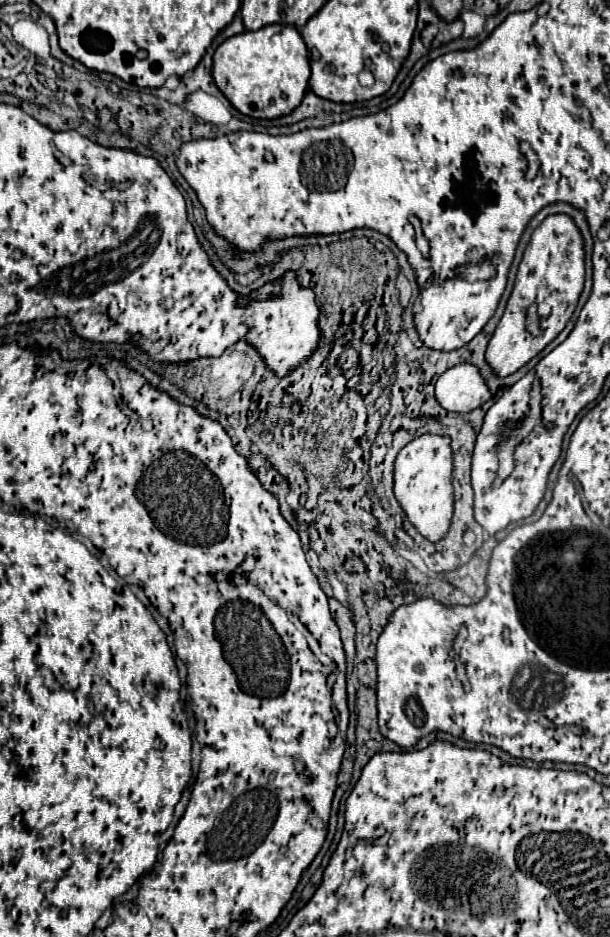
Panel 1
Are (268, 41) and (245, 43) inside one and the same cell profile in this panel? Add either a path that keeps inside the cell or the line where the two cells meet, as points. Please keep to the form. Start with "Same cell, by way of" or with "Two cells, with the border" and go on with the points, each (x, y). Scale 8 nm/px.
Same cell, by way of (260, 52)

